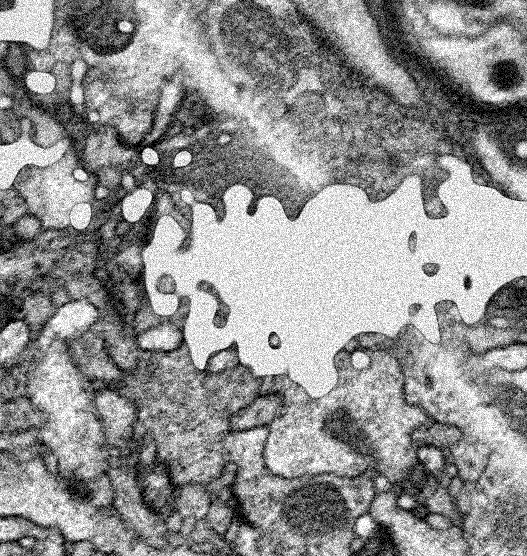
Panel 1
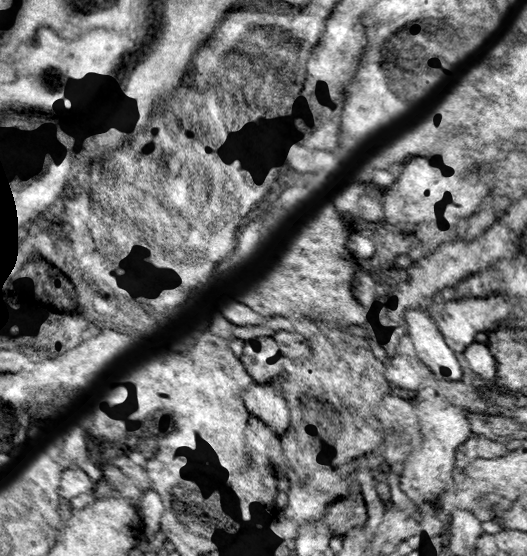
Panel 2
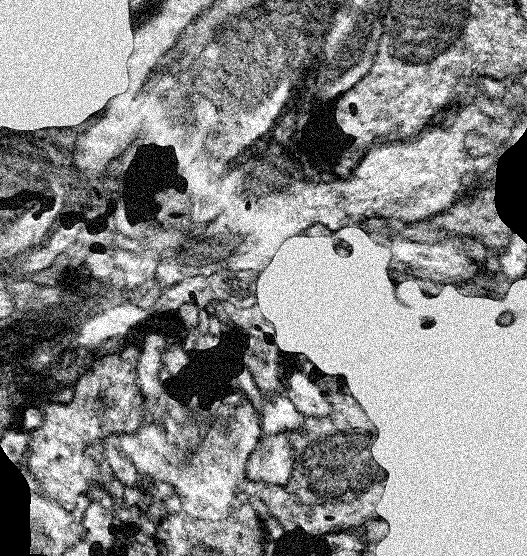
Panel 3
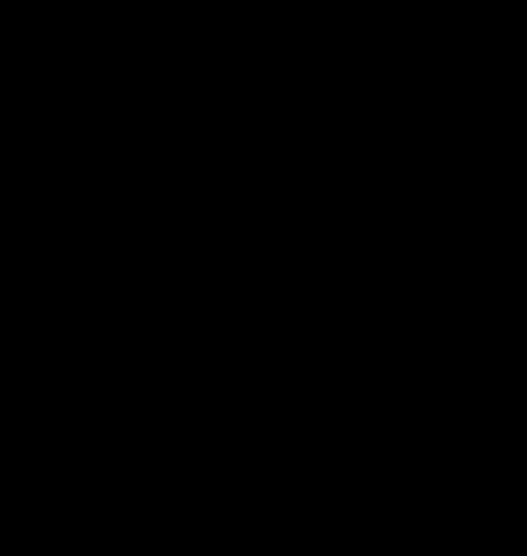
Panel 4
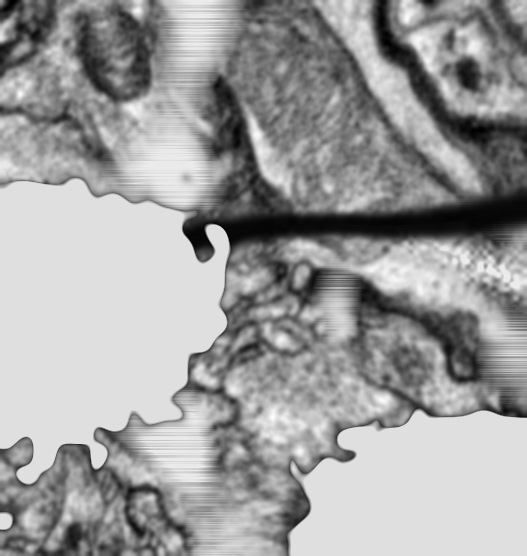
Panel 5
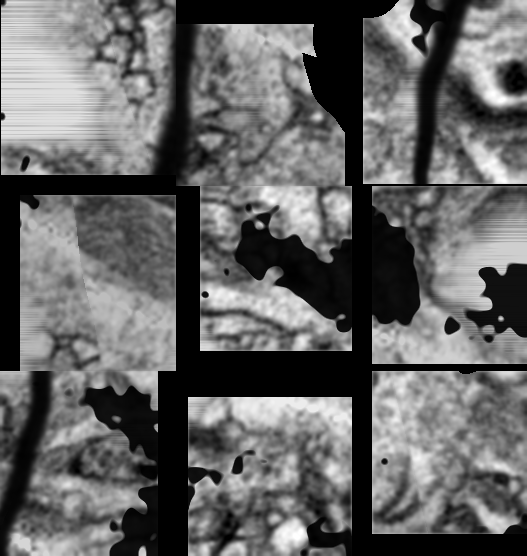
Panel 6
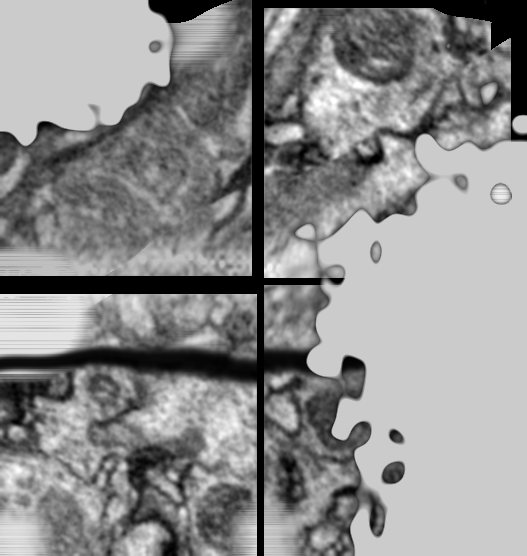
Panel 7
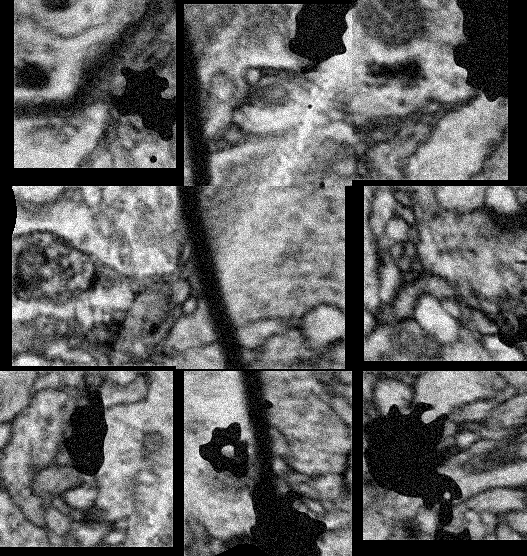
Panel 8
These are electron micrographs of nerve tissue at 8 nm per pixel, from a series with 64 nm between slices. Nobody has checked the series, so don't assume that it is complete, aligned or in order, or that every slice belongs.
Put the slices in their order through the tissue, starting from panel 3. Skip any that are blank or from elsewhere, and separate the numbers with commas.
3, 5, 7, 2, 1, 6, 8

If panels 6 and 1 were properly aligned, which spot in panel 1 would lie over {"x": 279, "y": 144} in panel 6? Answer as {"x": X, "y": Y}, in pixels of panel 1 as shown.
{"x": 496, "y": 463}

